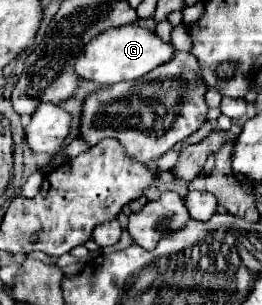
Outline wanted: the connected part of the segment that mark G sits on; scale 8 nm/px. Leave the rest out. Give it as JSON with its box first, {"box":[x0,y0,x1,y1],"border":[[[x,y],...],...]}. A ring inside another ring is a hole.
{"box":[74,24,174,86],"border":[[[130,24],[130,26],[106,30],[98,38],[90,40],[90,44],[86,44],[82,48],[82,52],[78,54],[76,64],[74,64],[74,72],[84,80],[92,80],[100,86],[110,86],[116,82],[142,78],[144,74],[148,74],[156,66],[168,62],[172,58],[172,54],[174,54],[172,44],[162,42],[152,30]]]}

